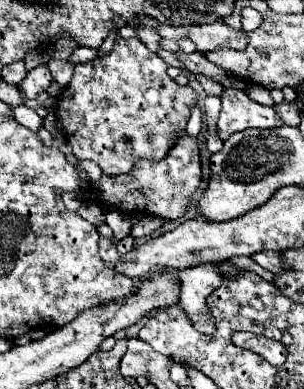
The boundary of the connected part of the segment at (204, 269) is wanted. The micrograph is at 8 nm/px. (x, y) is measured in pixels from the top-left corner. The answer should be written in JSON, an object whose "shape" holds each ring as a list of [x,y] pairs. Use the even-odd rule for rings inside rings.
{"shape":[[[213,263],[197,265],[191,269],[183,269],[179,273],[181,279],[181,299],[179,305],[185,311],[187,319],[193,323],[193,327],[199,333],[213,335],[215,333],[215,321],[211,317],[211,311],[207,309],[205,301],[211,291],[215,291],[223,277],[221,271]]]}

